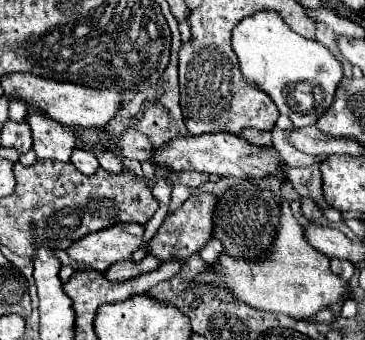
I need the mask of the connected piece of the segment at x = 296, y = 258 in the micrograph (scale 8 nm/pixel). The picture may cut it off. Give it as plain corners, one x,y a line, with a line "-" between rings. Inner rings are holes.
285,199
281,211
283,221
279,223
277,239
273,241
271,253
263,257
263,261
241,261
221,253
219,263
209,267
209,271
205,271
199,281
223,283
239,301
251,305
253,309
285,313
289,317
301,319
327,309
329,303
339,301
345,293
345,281
333,275
329,269
329,259
307,243
305,229
297,223

